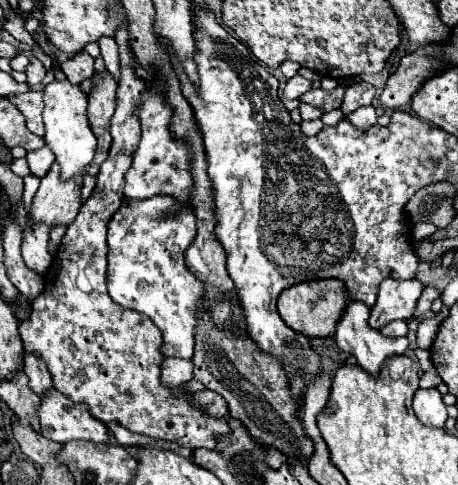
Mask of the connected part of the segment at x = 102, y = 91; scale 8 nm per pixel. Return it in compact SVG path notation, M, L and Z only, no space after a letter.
M104 73L102 77L96 75L96 87L88 95L88 121L90 127L98 139L96 157L92 159L92 165L88 165L86 173L96 177L102 161L108 157L108 149L112 145L110 137L110 119L114 115L116 107L116 83L110 73Z

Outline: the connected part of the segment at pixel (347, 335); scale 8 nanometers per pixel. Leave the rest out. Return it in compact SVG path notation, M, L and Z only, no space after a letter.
M348 301L348 307L344 309L344 313L342 313L342 317L336 325L334 341L342 351L354 355L362 369L366 369L370 375L376 377L376 373L380 371L380 365L384 363L384 359L392 357L394 353L406 353L408 339L406 337L398 337L398 339L384 337L380 331L376 331L368 325L368 317L370 317L370 307L368 305L360 303L360 301Z

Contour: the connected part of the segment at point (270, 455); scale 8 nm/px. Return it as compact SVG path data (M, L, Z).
M266 447L264 463L266 463L270 469L280 469L284 461L286 461L286 455L284 455L284 453L280 453L280 451L274 449L274 447Z

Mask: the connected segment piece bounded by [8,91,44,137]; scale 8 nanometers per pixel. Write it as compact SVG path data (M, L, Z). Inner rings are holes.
M28 91L20 95L10 95L8 101L12 101L20 113L26 117L26 127L34 133L44 137L44 123L42 123L42 91Z

